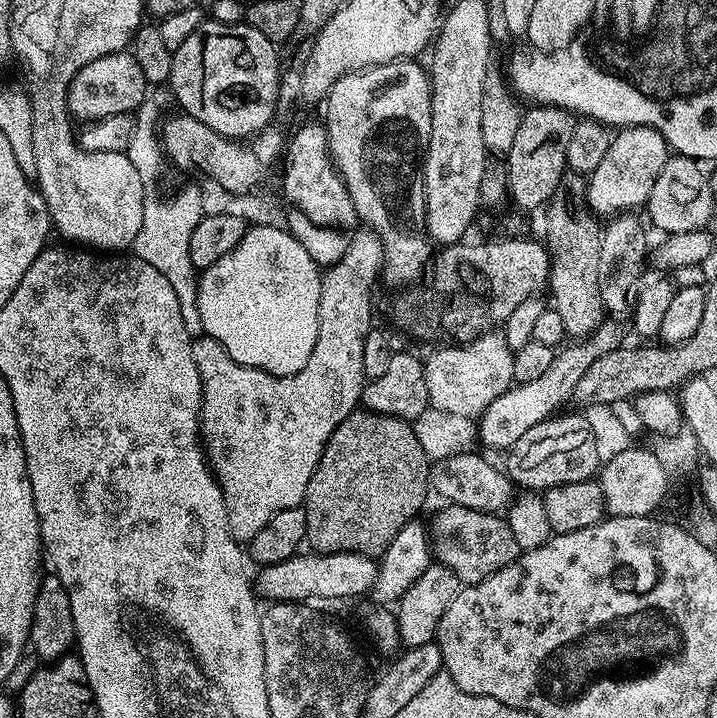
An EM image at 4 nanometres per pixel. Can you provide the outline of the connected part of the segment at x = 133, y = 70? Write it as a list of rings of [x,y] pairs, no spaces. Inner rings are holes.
[[[131,51],[111,52],[92,62],[86,62],[68,83],[67,105],[77,121],[91,122],[114,114],[131,113],[146,95],[146,81],[142,66],[138,66]],[[77,116],[77,117],[76,117]]]

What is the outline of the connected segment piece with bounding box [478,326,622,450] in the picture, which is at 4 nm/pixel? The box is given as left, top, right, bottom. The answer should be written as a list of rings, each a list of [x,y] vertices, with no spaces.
[[[601,326],[583,342],[572,342],[569,348],[561,347],[556,352],[554,362],[550,362],[546,374],[534,378],[534,382],[516,384],[489,402],[478,422],[479,443],[484,443],[488,448],[511,448],[514,442],[518,442],[518,438],[522,438],[522,434],[526,434],[526,430],[530,430],[530,426],[538,426],[538,422],[559,413],[560,403],[566,398],[569,399],[575,384],[590,364],[607,352],[621,347],[621,344],[622,340],[616,337],[614,329]]]

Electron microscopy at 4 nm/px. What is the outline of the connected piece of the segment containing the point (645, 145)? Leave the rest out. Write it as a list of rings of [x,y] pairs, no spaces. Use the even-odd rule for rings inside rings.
[[[632,122],[617,132],[611,137],[602,162],[598,163],[586,180],[587,207],[600,218],[614,217],[621,210],[636,210],[639,204],[640,207],[647,205],[650,190],[670,155],[667,138],[647,122]]]

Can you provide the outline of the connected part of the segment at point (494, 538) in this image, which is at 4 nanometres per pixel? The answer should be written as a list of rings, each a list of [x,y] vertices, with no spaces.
[[[450,502],[450,510],[441,507],[430,520],[430,534],[438,534],[440,524],[440,552],[435,559],[458,574],[461,585],[477,584],[490,574],[514,562],[521,553],[507,519],[491,512],[474,514],[474,508]]]

